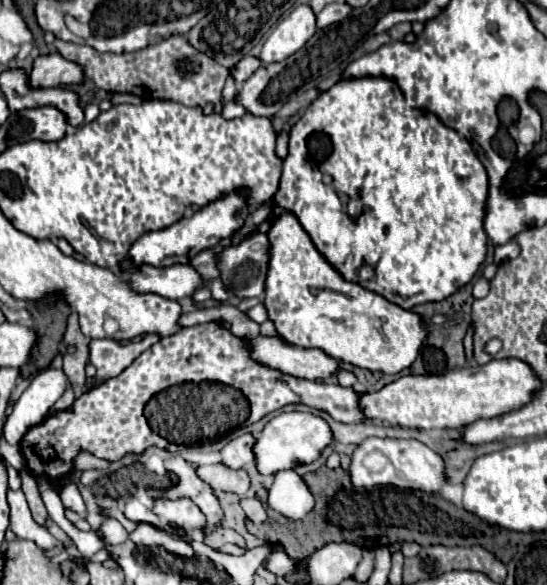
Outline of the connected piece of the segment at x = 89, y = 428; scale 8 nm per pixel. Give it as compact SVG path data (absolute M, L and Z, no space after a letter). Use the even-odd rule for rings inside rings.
M211 321L205 325L183 327L175 335L163 337L151 349L141 353L121 375L105 381L89 393L83 393L73 403L73 411L49 415L43 423L31 427L21 439L21 451L31 473L43 473L51 483L59 483L73 469L73 457L79 449L85 449L99 459L121 459L125 453L141 453L151 445L167 449L169 441L149 427L143 409L153 395L169 385L185 381L217 381L243 391L250 405L250 415L243 426L249 426L263 415L289 403L309 405L343 423L367 421L359 407L357 389L295 379L271 367L263 367L249 357L243 339Z

